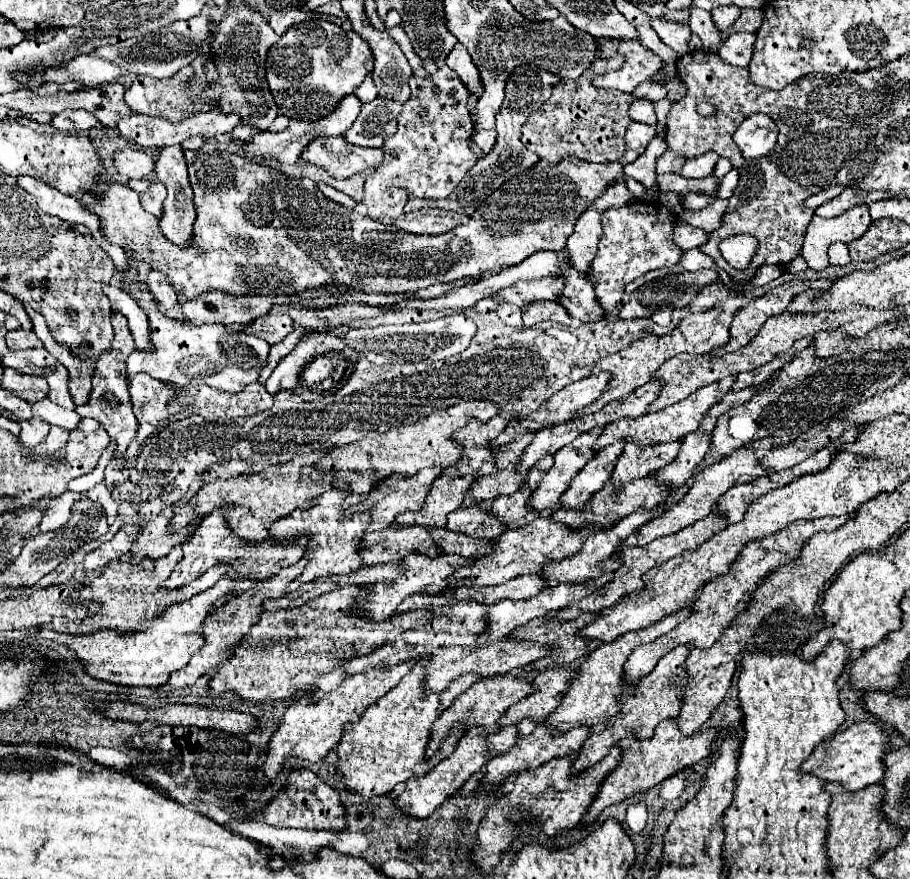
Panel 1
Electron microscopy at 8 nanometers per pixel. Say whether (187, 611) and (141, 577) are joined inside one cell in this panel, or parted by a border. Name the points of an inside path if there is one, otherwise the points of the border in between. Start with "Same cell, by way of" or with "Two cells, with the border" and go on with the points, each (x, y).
Two cells, with the border (144, 629), (147, 629), (149, 623), (154, 623), (154, 620), (158, 619), (166, 611), (166, 608), (187, 602), (216, 584)

